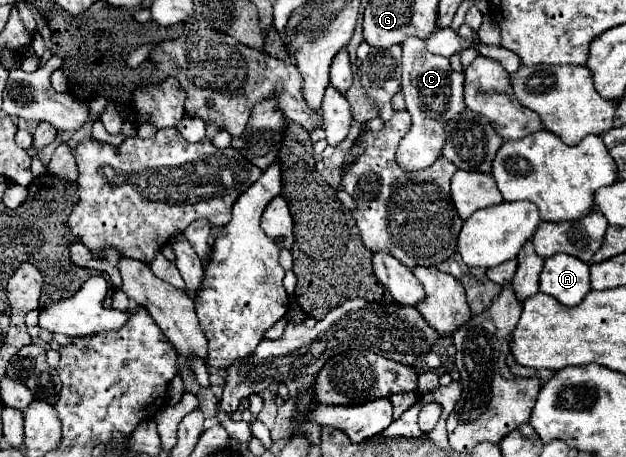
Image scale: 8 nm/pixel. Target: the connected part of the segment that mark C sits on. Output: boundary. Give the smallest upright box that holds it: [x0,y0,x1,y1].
[397,37,465,171]

